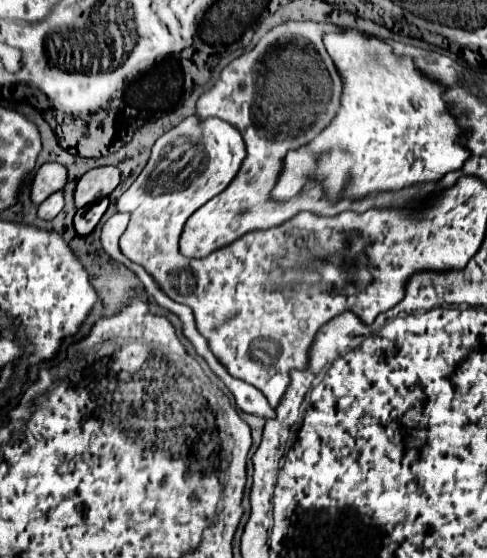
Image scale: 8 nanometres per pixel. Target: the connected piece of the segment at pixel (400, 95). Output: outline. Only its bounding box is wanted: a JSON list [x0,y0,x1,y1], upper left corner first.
[271,29,469,201]

